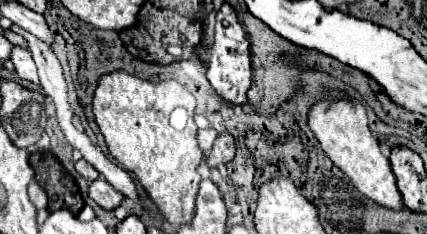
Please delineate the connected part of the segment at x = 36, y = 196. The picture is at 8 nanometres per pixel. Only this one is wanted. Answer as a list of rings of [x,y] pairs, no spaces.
[[[32,180],[32,184],[30,184],[30,188],[28,188],[28,194],[30,194],[30,200],[36,204],[38,210],[42,210],[42,208],[48,206],[48,196],[46,196],[44,188],[38,186],[34,180]]]

